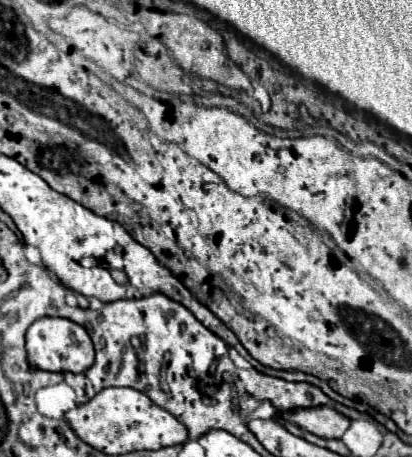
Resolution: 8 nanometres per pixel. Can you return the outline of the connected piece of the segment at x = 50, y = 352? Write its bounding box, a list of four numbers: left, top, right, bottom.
[27,318,95,374]

